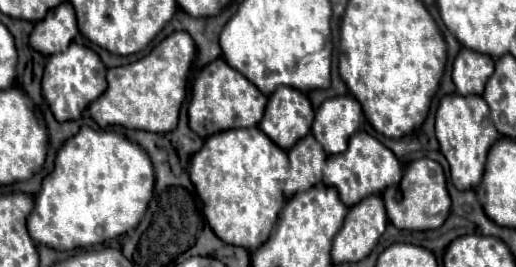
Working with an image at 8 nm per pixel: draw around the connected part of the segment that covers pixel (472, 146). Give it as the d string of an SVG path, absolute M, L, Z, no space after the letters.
M443 96L435 116L435 132L441 144L441 152L451 168L451 182L457 190L473 190L483 178L487 152L499 138L493 120L487 118L487 102L481 96Z

